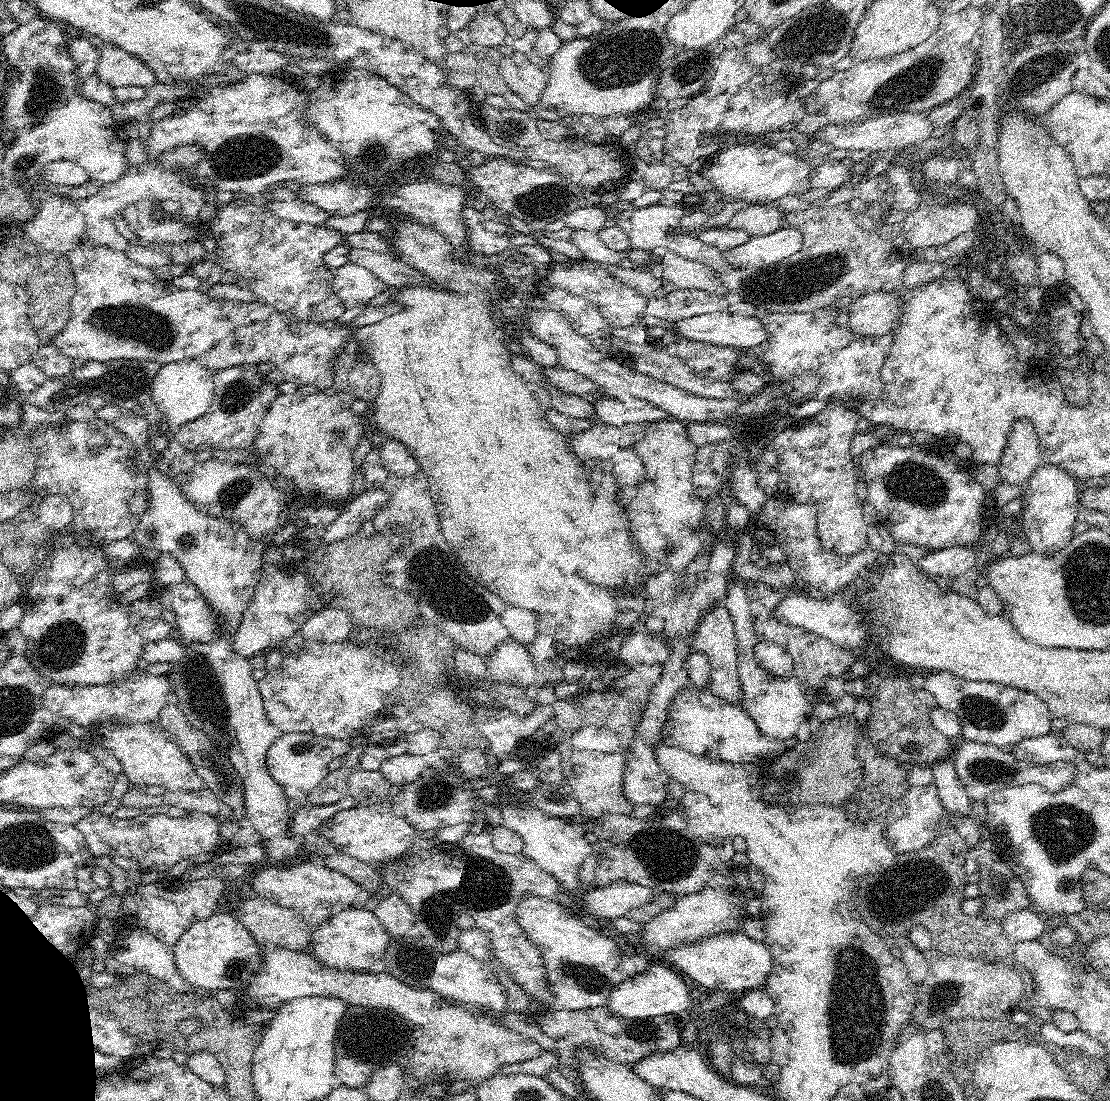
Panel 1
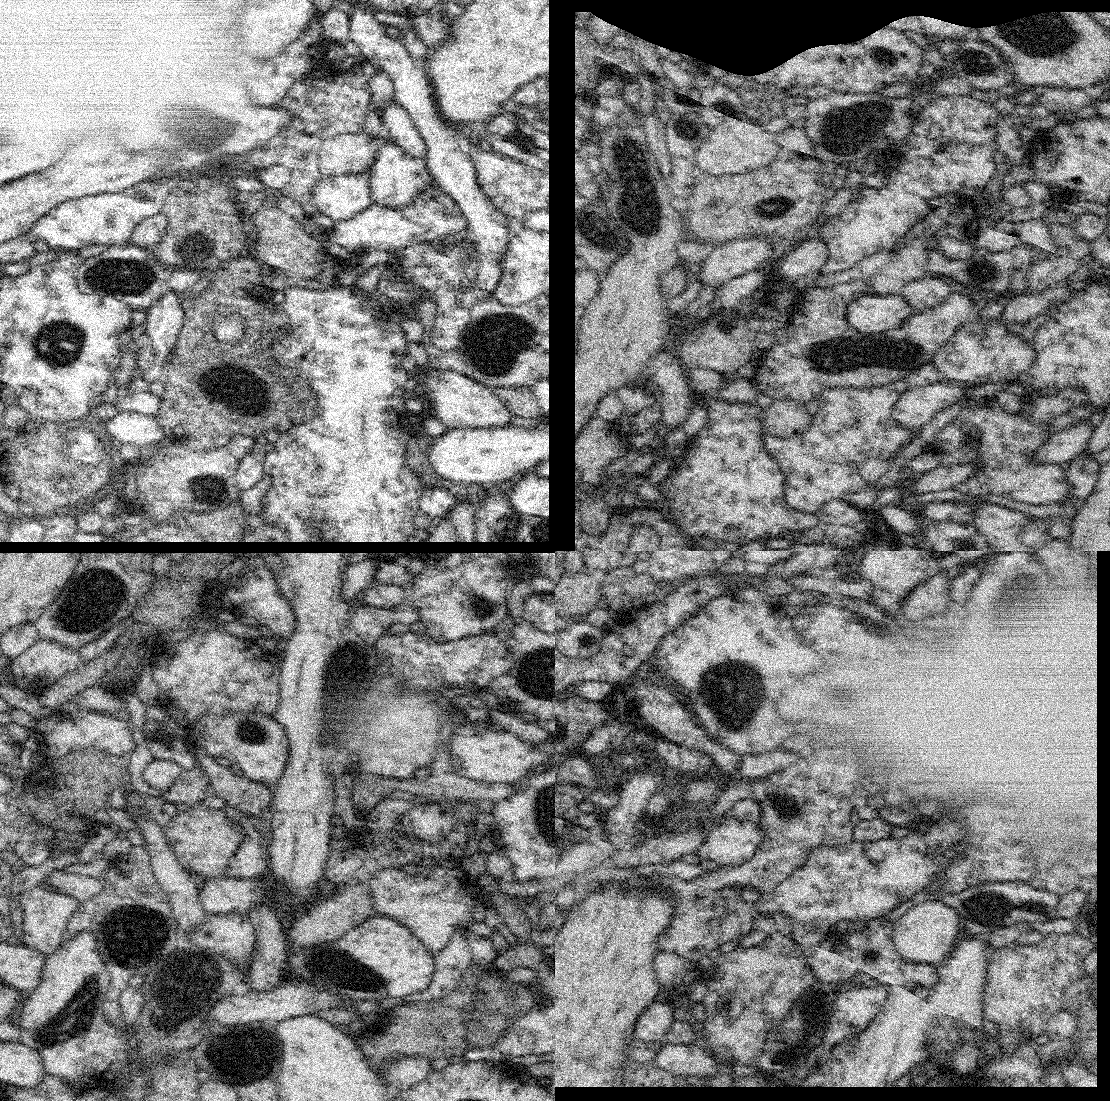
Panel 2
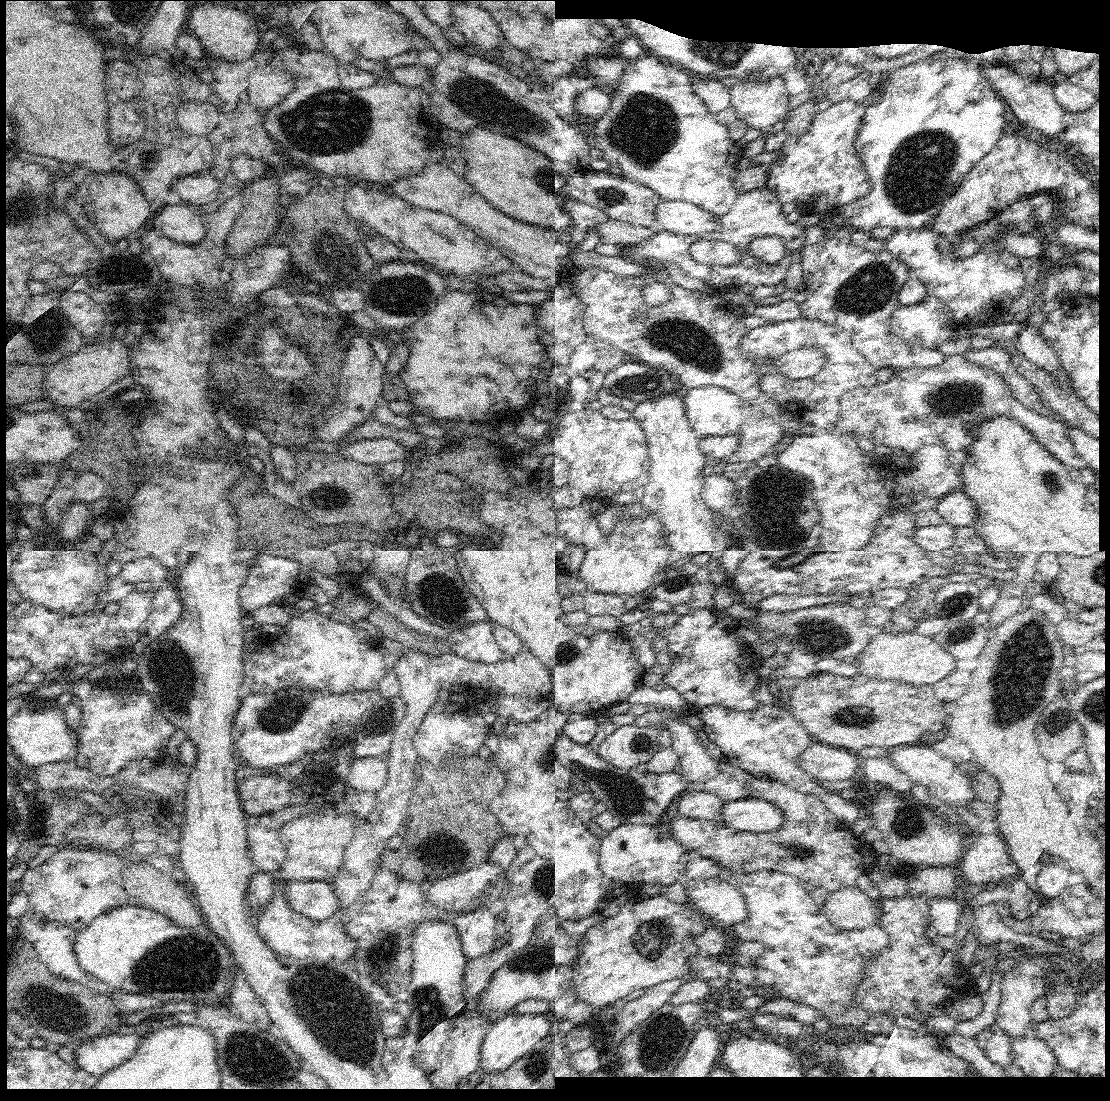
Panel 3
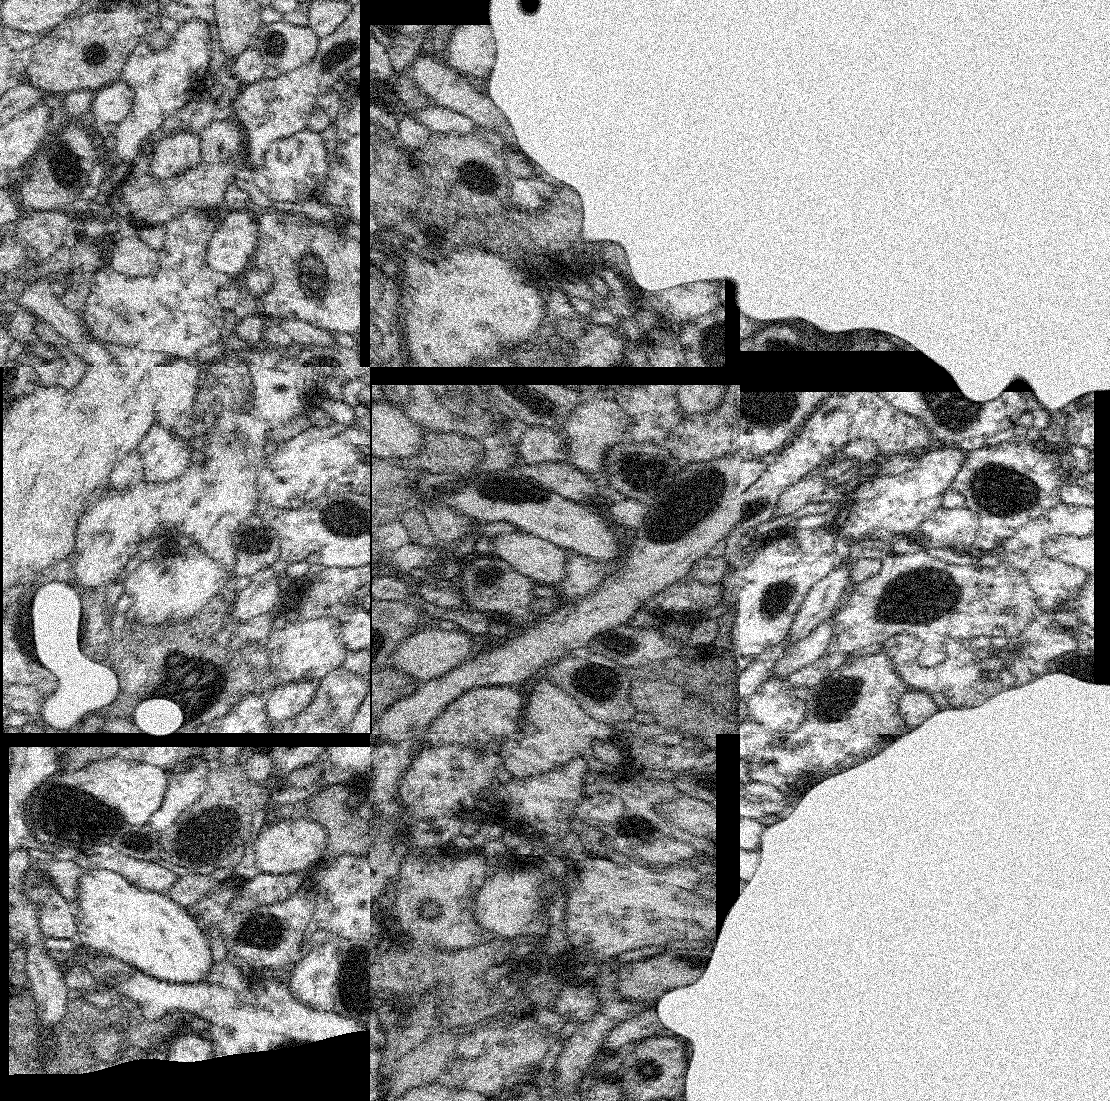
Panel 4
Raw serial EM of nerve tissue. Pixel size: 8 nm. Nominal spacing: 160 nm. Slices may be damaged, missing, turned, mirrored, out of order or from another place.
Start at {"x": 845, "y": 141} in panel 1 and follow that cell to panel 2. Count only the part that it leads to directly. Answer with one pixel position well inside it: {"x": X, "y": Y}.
{"x": 727, "y": 261}

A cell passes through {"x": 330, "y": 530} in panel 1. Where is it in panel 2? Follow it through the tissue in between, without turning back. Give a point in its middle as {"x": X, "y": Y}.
{"x": 690, "y": 1060}

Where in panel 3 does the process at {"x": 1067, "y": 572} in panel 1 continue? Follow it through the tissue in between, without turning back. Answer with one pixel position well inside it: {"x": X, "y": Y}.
{"x": 511, "y": 176}

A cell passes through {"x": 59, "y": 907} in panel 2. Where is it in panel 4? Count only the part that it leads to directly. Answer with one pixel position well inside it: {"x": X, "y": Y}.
{"x": 542, "y": 445}

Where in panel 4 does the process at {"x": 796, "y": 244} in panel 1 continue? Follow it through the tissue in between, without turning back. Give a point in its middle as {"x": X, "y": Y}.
{"x": 173, "y": 155}

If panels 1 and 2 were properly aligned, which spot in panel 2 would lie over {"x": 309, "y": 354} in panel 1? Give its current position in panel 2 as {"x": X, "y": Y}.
{"x": 789, "y": 919}

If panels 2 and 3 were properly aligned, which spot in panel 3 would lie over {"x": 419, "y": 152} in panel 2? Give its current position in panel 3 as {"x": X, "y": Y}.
{"x": 96, "y": 163}

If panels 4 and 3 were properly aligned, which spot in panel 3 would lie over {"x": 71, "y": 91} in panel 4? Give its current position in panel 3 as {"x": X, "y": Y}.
{"x": 889, "y": 747}

